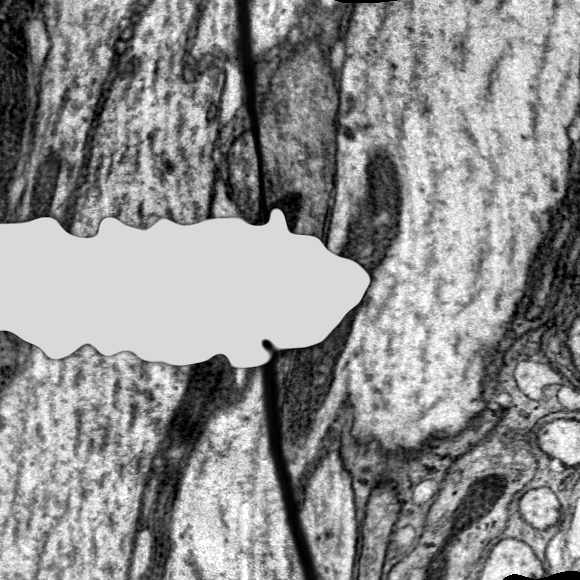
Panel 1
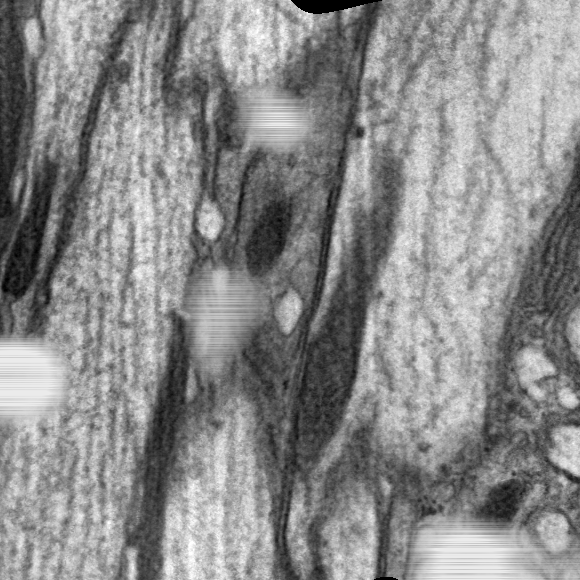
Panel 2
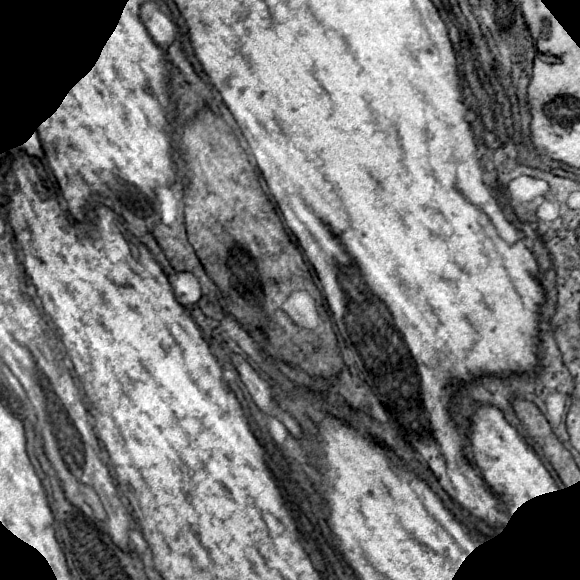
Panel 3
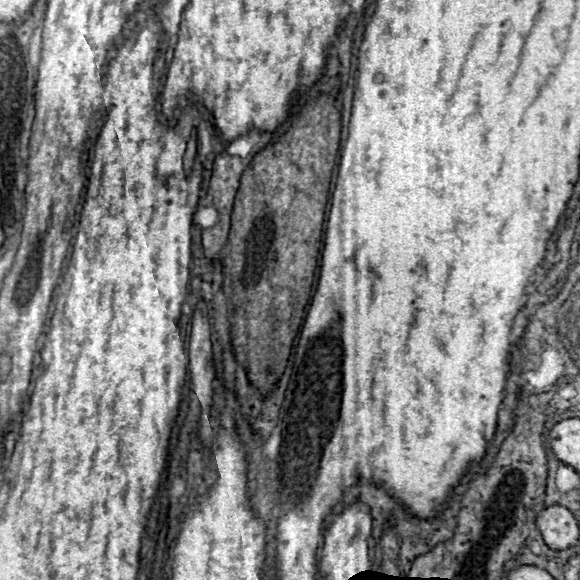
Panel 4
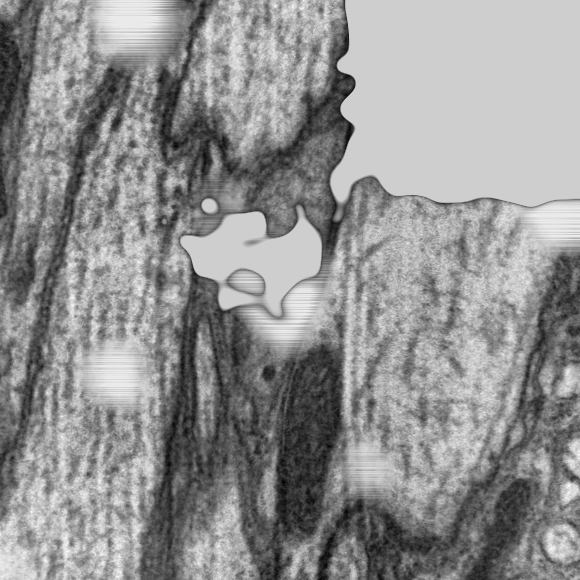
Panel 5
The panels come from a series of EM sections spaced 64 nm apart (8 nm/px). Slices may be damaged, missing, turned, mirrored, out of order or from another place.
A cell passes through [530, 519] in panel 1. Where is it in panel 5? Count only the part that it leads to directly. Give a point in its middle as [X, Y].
[565, 547]

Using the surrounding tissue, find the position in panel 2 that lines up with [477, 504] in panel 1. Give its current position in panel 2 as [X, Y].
[490, 517]

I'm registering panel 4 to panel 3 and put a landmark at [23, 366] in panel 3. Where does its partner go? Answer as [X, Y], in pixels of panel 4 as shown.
[40, 192]

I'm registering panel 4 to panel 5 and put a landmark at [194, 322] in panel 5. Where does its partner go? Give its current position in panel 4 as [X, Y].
[191, 316]

